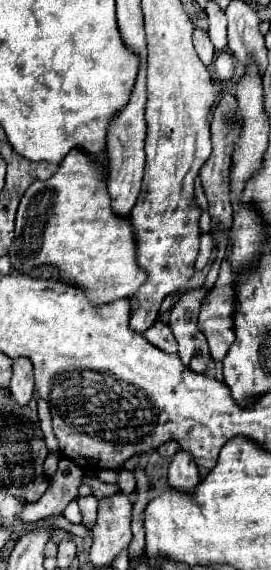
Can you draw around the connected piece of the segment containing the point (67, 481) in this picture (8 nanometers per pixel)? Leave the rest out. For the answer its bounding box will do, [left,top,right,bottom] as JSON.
[19,456,85,522]

